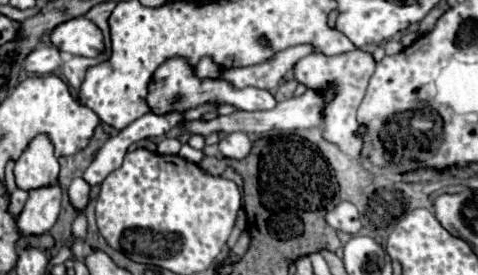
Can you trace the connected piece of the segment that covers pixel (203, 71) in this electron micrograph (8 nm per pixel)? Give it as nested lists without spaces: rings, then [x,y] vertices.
[[[204,57],[196,67],[196,75],[200,78],[217,78],[222,73],[222,67],[218,67],[210,57]]]

